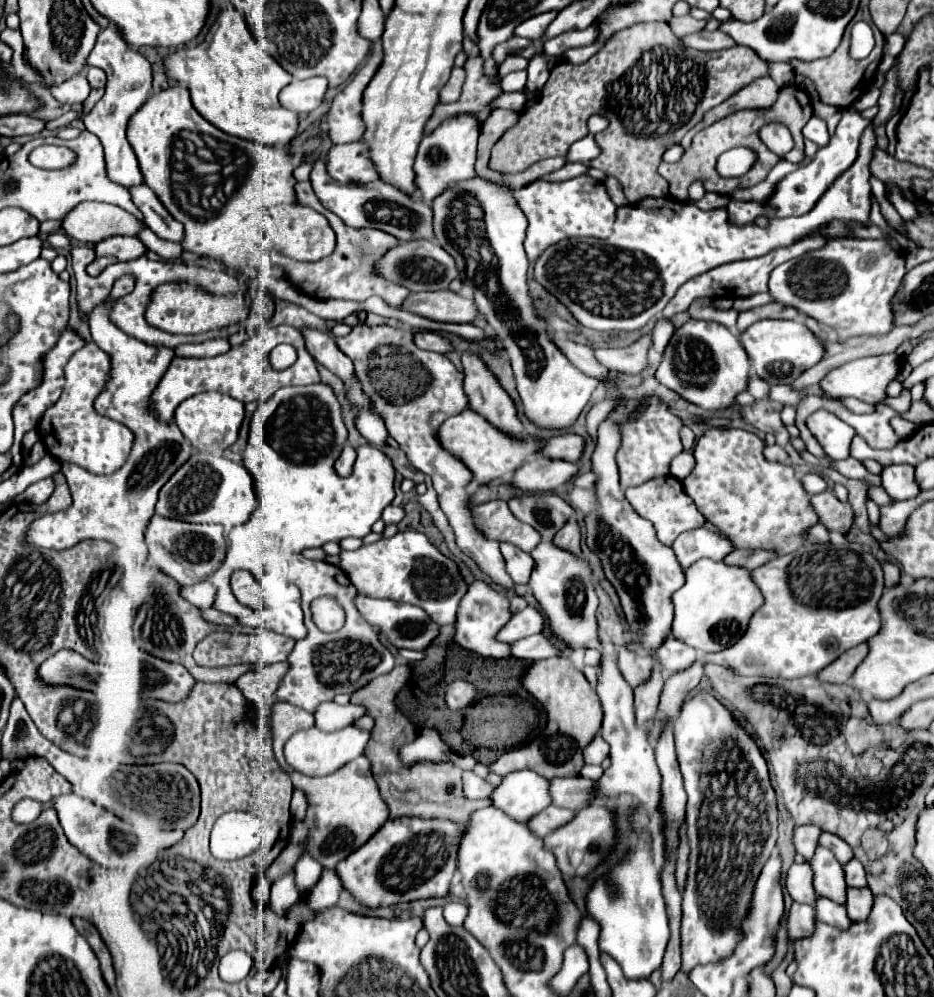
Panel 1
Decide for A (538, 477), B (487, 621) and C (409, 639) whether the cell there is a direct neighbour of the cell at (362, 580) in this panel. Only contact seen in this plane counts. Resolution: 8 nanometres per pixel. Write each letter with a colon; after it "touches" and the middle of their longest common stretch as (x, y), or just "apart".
A: apart
B: touches (459, 604)
C: touches (404, 602)

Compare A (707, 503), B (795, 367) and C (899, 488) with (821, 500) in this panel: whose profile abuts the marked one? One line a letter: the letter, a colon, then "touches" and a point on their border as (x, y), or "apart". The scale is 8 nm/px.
A: touches (813, 509)
B: apart
C: apart

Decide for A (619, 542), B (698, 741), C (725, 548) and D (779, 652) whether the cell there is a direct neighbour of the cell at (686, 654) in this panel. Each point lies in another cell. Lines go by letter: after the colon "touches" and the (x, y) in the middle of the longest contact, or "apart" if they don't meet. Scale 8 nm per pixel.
A: touches (662, 641)
B: apart
C: apart
D: touches (682, 669)

